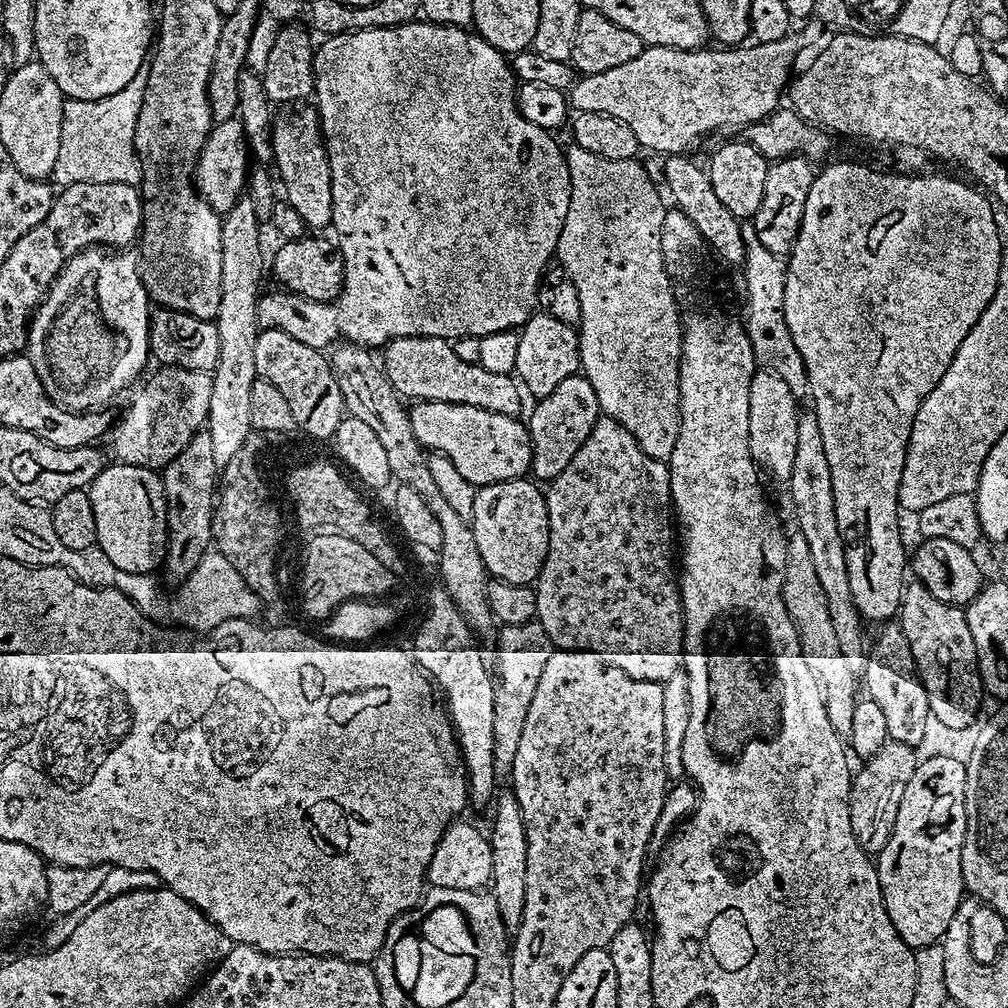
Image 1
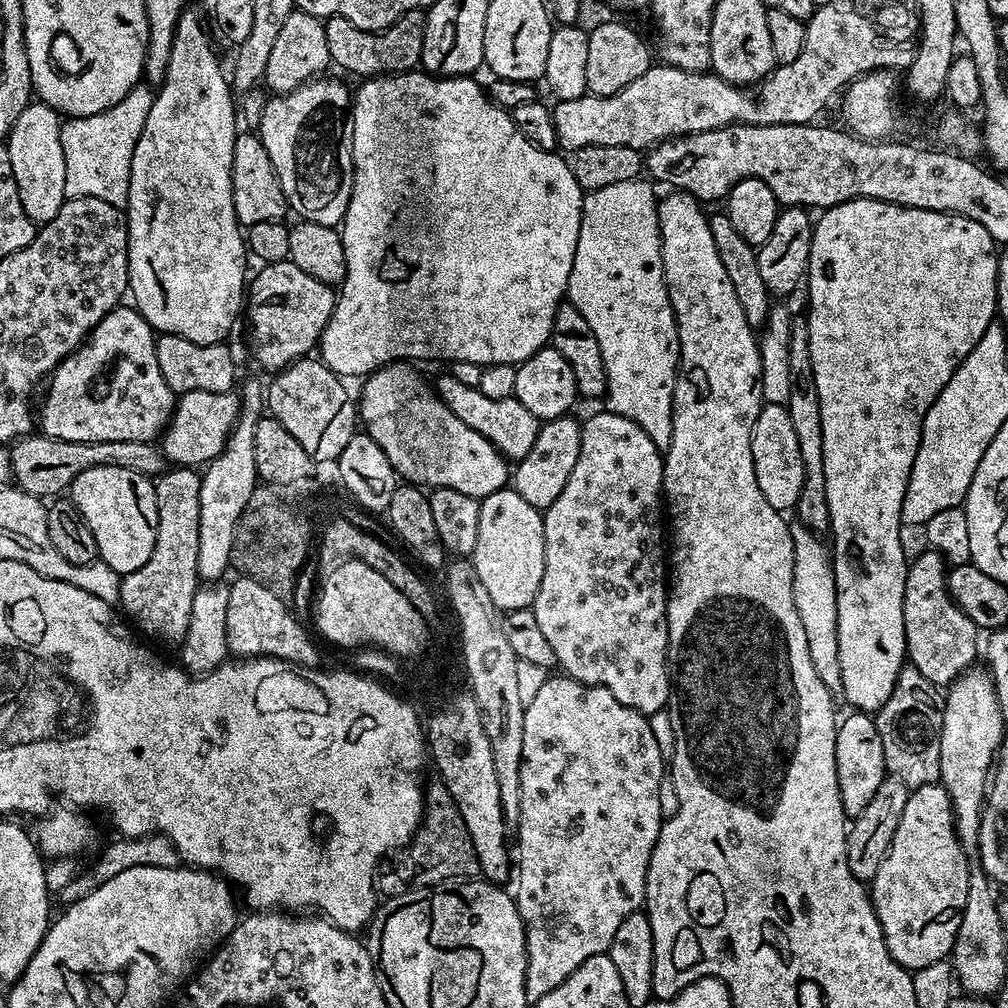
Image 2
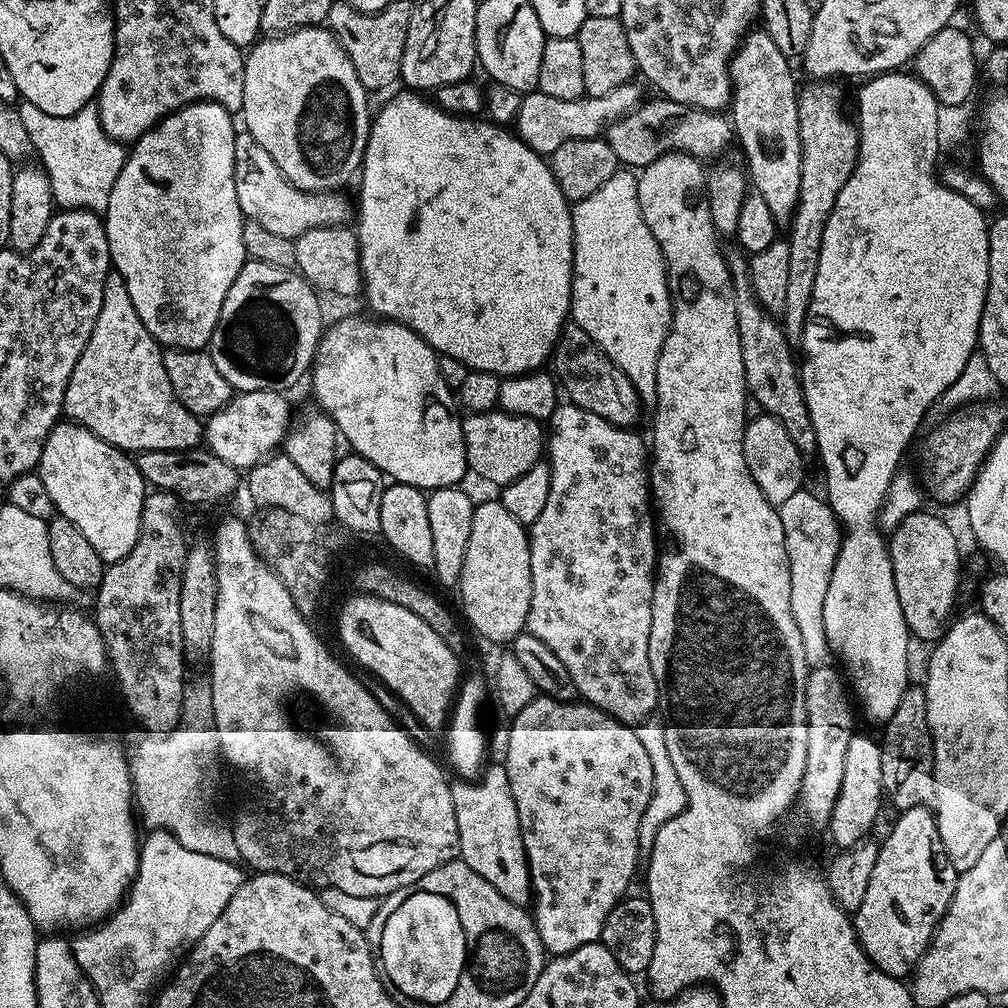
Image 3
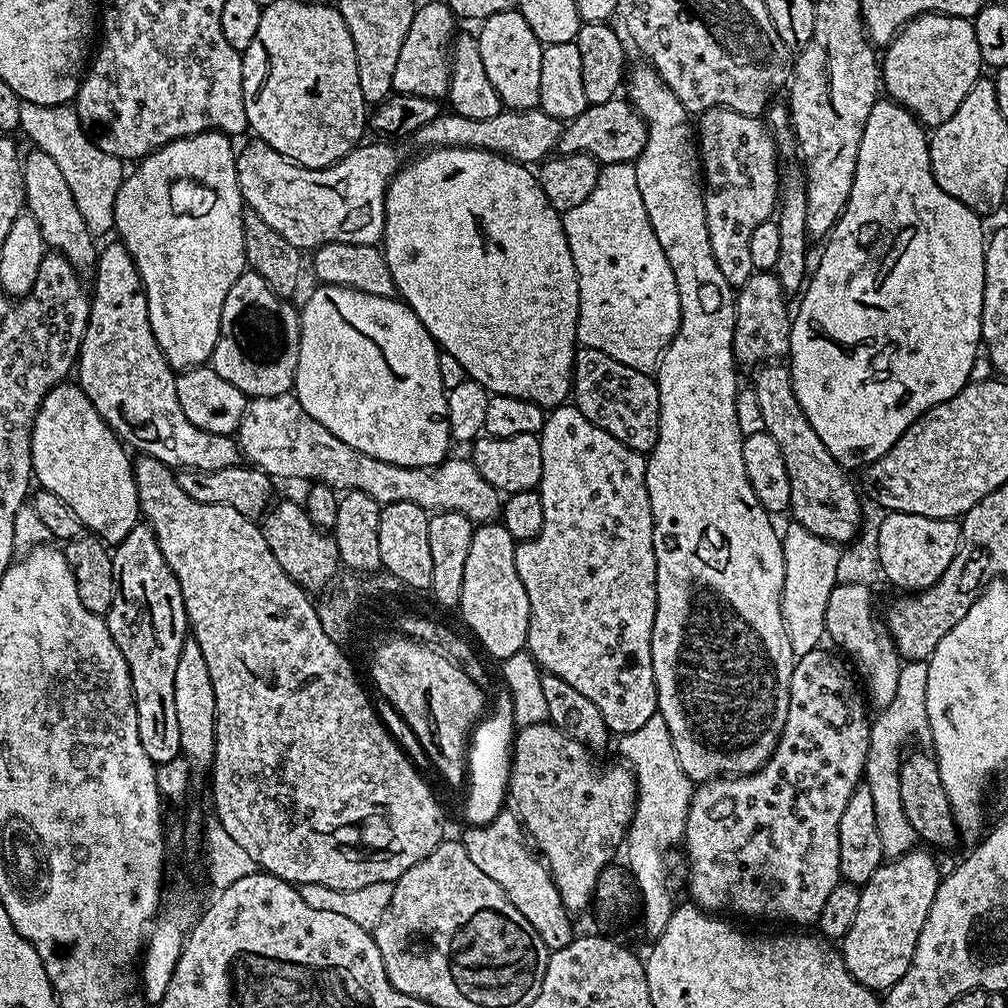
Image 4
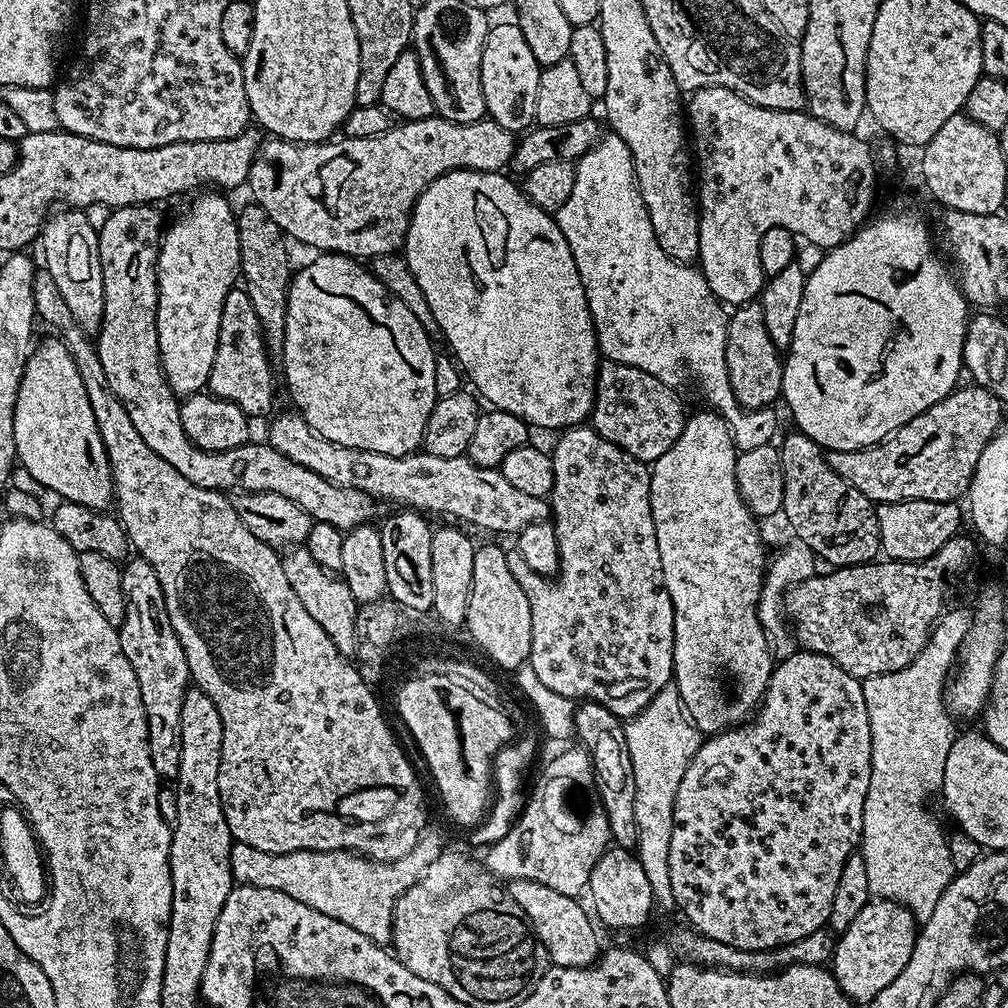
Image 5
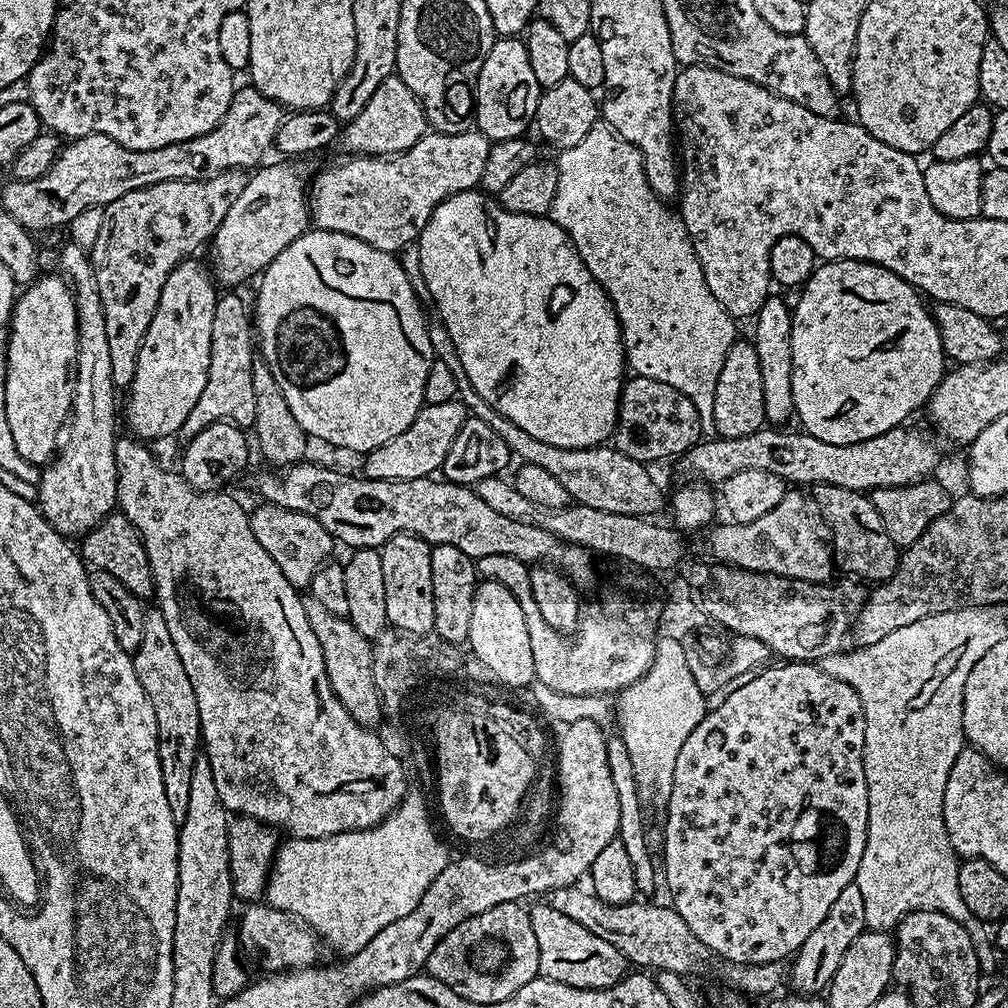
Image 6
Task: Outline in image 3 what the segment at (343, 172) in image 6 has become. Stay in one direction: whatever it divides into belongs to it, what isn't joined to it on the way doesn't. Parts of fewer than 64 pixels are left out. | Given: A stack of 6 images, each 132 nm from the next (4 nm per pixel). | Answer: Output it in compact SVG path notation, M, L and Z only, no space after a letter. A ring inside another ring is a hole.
M636 82L618 86L618 90L610 90L610 94L589 96L587 94L578 100L563 100L539 90L533 90L520 101L520 112L514 121L515 131L526 146L535 152L551 154L562 146L562 142L581 140L591 136L599 137L618 118L632 111L641 103L640 88ZM246 130L237 131L234 142L234 190L245 217L270 230L270 234L295 238L311 228L330 228L345 223L348 204L335 192L304 192L294 187L278 170L274 158Z

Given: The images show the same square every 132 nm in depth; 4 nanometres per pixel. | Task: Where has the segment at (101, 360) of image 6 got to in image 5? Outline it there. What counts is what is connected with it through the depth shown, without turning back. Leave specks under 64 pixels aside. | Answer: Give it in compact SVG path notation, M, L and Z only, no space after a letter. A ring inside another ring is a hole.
M72 210L68 216L56 216L40 229L38 245L44 255L43 267L48 269L66 307L84 332L96 334L104 317L104 287L100 261L100 234L97 225L87 220L85 213Z

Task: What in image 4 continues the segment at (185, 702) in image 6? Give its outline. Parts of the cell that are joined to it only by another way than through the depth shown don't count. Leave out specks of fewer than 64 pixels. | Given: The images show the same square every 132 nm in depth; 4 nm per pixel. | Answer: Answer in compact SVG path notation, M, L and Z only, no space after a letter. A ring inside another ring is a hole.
M137 522L124 541L115 545L112 569L114 598L106 623L130 670L142 750L146 750L152 763L159 766L181 755L178 714L174 714L174 673L178 654L182 654L182 646L190 632L188 615L178 578L174 578L174 570L170 570L154 530L147 522Z

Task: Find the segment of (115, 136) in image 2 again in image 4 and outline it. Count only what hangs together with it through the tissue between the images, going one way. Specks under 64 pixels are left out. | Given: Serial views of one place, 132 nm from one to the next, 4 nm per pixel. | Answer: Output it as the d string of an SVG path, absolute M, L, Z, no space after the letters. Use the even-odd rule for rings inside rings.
M22 102L19 106L19 122L21 131L32 136L31 143L58 162L58 170L62 170L66 177L70 194L74 194L74 206L78 206L86 222L86 230L90 230L93 238L111 233L116 227L114 202L126 175L125 161L99 148L96 141L85 132L75 107L67 104L38 106Z

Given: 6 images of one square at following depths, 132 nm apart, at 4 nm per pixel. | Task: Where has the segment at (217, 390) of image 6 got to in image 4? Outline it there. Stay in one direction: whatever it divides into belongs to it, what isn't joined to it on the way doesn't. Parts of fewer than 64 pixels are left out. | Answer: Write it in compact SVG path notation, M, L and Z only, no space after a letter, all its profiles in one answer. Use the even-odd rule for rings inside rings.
M246 270L230 286L226 302L222 306L222 322L218 342L212 351L211 368L230 386L238 386L249 398L258 396L286 396L293 391L298 370L298 346L300 345L300 313L291 299L279 296L258 273Z

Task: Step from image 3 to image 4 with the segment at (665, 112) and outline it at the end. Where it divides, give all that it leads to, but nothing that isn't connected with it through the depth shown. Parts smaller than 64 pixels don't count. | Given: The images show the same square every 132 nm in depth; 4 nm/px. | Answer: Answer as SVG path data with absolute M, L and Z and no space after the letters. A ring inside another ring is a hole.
M617 98L601 104L589 104L578 118L567 121L560 129L559 151L563 154L590 154L601 166L631 164L642 154L648 141L648 127L631 102Z

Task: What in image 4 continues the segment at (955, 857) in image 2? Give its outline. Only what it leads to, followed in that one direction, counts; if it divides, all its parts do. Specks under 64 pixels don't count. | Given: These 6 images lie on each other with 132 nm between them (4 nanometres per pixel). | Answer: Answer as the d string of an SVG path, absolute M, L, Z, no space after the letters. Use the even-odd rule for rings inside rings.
M913 850L905 856L889 859L881 864L878 870L874 870L874 878L870 878L870 882L866 882L860 888L858 914L842 941L844 969L862 986L871 988L877 994L887 993L888 989L894 987L902 978L902 974L910 970L914 950L918 946L918 934L922 934L926 914L930 914L934 894L942 879L942 871L940 872L935 858L931 856L933 853L920 851Z

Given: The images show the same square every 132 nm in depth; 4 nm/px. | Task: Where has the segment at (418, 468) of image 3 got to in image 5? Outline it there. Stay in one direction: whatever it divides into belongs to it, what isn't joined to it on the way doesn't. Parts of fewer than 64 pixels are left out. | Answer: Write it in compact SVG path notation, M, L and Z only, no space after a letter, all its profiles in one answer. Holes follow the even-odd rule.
M320 254L317 255L317 260L312 260L304 269L297 271L292 277L292 283L288 286L288 305L286 306L286 318L284 319L284 354L282 357L282 363L284 363L284 380L288 383L288 392L292 395L292 400L295 407L298 409L304 420L313 428L313 430L322 438L326 438L330 442L334 442L338 446L350 446L351 448L357 448L358 450L374 450L378 454L390 454L391 456L407 456L408 453L417 451L423 445L424 431L428 425L428 419L430 414L434 410L436 401L438 399L435 386L434 386L434 374L436 357L438 355L437 349L434 350L434 342L426 334L426 330L422 328L422 323L418 322L418 318L414 318L414 314L410 314L410 310L406 310L406 306L398 298L394 298L390 294L390 290L386 290L386 286L382 286L382 282L378 282L378 278L367 267L364 268L359 259L351 256L341 256L339 254Z

